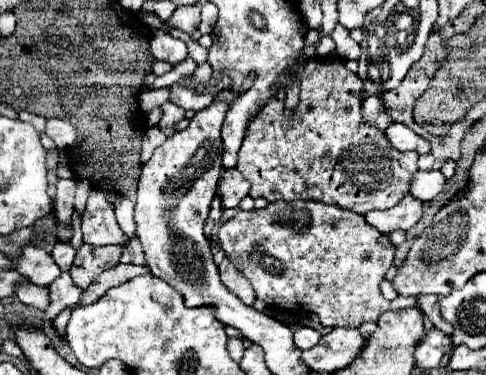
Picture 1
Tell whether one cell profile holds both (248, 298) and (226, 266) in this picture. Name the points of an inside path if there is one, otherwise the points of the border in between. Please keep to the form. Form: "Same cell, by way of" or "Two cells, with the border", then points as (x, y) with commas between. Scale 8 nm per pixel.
Same cell, by way of (235, 282)

